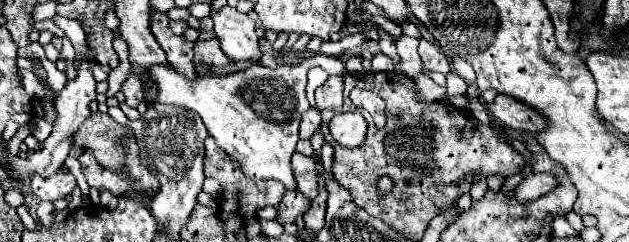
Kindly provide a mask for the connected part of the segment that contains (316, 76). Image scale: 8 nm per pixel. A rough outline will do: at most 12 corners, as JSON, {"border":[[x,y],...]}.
{"border":[[319,66],[308,71],[306,96],[316,104],[315,90],[329,74]]}

